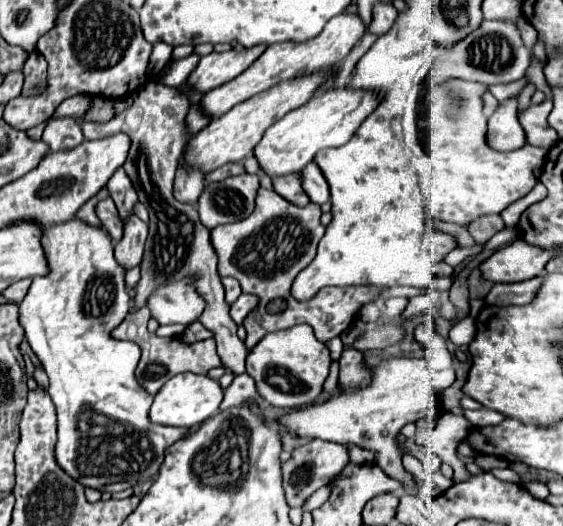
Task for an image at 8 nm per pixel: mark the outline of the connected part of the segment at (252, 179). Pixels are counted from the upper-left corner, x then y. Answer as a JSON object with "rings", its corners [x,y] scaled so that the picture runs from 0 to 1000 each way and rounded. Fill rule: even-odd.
{"rings":[[[425,331],[393,346],[364,346],[350,380],[350,403],[364,433],[435,414],[453,388],[460,335]]]}

